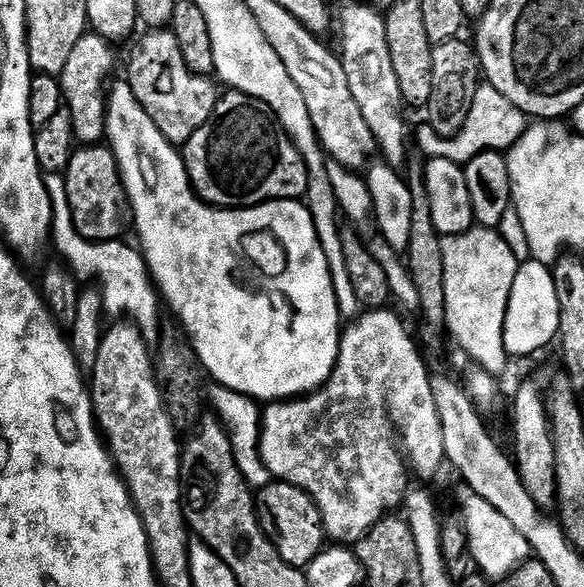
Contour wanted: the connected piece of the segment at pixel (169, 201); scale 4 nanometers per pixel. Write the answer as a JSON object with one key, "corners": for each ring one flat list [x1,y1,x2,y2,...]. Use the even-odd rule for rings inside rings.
{"corners":[[114,82,107,91,109,104,105,118,105,139,107,146,115,153,117,164,121,170,121,180,125,186,131,208,131,223,134,228,137,226,137,235,141,238,139,250,145,256,145,263,160,298,165,303,166,301,169,302,170,309,178,315,176,318,179,320,189,342,197,350,197,356,202,368,207,372,208,378,210,380,213,378,214,384,230,387,231,390,243,393,254,401,262,401,261,399,265,399,264,401,284,401,317,391,327,382,337,367,343,320,339,313,339,305,335,301,329,258,327,253,323,253,323,245,319,245,319,237,308,206,295,199,272,199,270,203,259,203,256,207,242,207,240,209,210,207,193,192,182,152,174,144,169,143,167,137,163,137,163,133,159,133,155,121,151,121,151,117,147,117,147,113,143,109,143,105,139,105,129,82,116,83]]}

